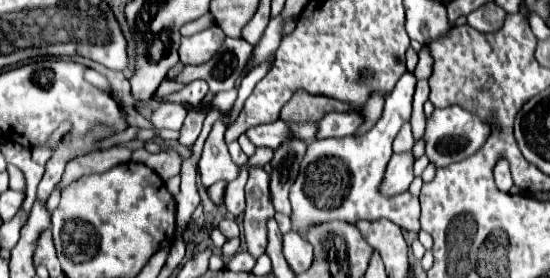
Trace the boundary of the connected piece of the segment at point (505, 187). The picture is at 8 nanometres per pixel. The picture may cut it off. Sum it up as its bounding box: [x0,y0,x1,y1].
[494,160,512,192]

